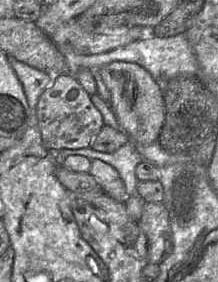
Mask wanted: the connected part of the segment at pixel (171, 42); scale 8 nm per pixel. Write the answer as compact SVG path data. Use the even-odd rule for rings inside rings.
M152 29L152 34L148 34L140 40L106 53L83 55L74 52L62 52L62 54L64 55L68 65L68 72L81 68L99 69L100 67L112 62L136 63L151 74L153 79L159 84L161 90L163 89L163 84L174 77L196 76L199 72L196 56L184 33L173 37L158 38L153 35Z

